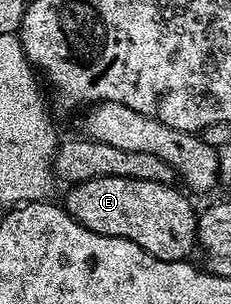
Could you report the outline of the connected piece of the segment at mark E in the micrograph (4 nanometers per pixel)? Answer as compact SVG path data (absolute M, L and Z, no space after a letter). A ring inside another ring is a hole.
M94 177L85 183L69 186L68 196L62 203L68 214L86 229L129 239L162 261L179 263L187 260L192 250L197 250L198 211L192 208L191 201L187 199L189 196L177 187L134 177Z

